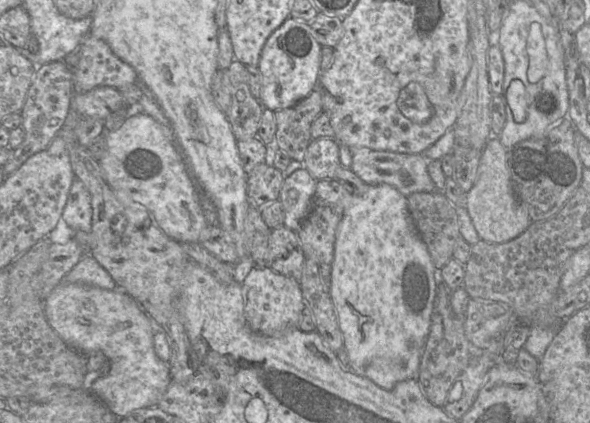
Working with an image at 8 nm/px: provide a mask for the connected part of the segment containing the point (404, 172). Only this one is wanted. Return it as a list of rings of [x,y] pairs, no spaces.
[[[454,129],[447,130],[444,135],[431,145],[424,154],[406,154],[385,150],[373,150],[366,147],[351,148],[351,170],[368,185],[388,184],[397,189],[405,197],[415,192],[437,191],[435,183],[428,173],[428,161],[440,160],[451,154],[455,145]]]

